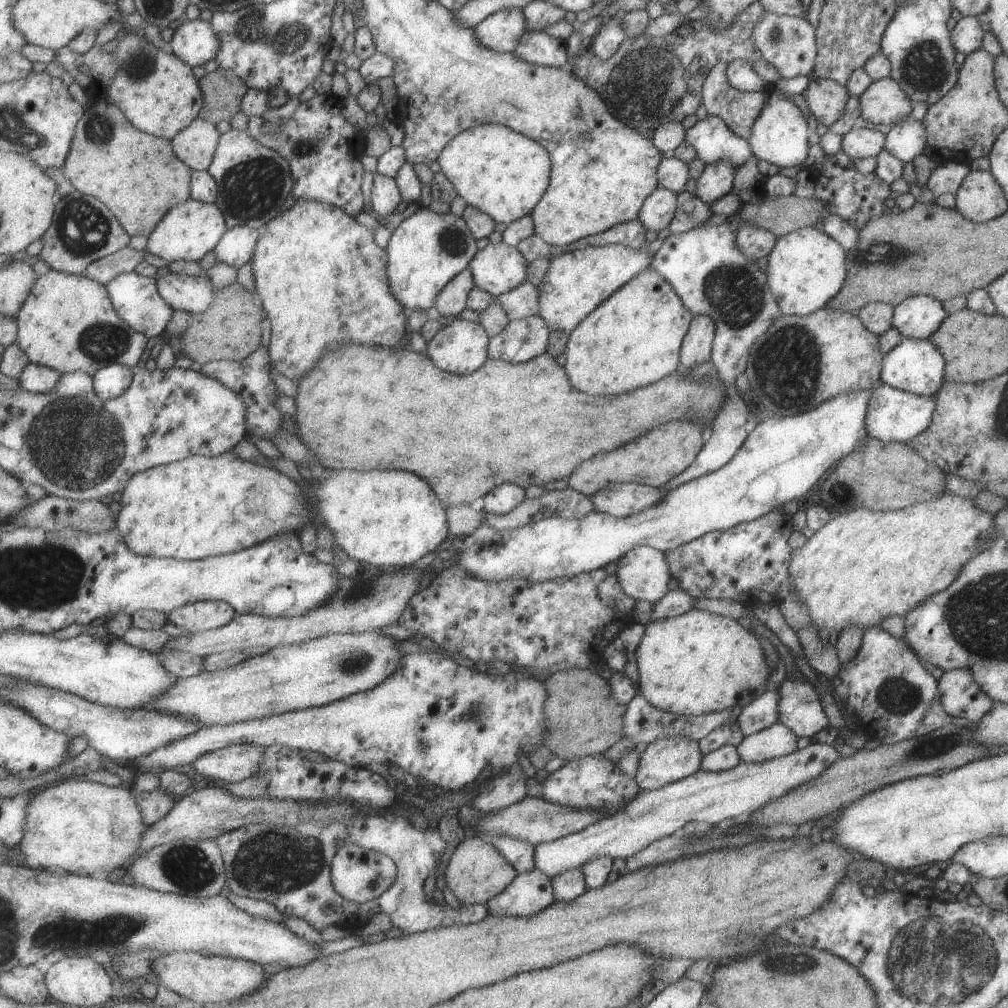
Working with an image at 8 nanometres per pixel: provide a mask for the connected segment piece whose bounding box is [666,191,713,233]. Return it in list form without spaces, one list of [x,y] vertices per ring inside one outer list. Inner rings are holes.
[[[680,192],[677,196],[677,206],[674,215],[666,226],[671,233],[684,233],[694,226],[704,224],[713,214],[709,205],[705,204],[699,197]]]

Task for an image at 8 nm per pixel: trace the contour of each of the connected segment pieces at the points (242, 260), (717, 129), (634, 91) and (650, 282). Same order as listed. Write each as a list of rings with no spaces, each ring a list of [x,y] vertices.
[[[248,226],[229,229],[214,250],[215,260],[241,268],[252,260],[262,235],[262,231]]]
[[[705,115],[684,132],[684,140],[696,152],[697,158],[709,164],[727,159],[737,170],[751,155],[749,143],[739,138],[716,116]]]
[[[759,1],[752,2],[735,17],[734,23],[722,31],[712,31],[705,21],[686,21],[676,26],[672,32],[663,37],[646,36],[644,41],[625,37],[616,51],[609,58],[600,59],[589,47],[580,46],[574,64],[569,70],[588,84],[605,103],[607,110],[624,122],[627,126],[638,130],[641,134],[650,134],[662,124],[677,121],[681,122],[685,116],[693,114],[701,102],[702,82],[705,75],[716,65],[716,62],[728,63],[733,59],[754,61],[760,57],[758,50],[750,41],[750,32],[753,25],[765,13]]]
[[[647,267],[634,274],[623,286],[590,310],[568,333],[562,355],[565,358],[565,374],[571,386],[575,386],[575,390],[579,392],[593,396],[617,396],[621,394],[621,390],[635,390],[671,374],[681,366],[682,338],[692,316],[671,285],[655,270]]]

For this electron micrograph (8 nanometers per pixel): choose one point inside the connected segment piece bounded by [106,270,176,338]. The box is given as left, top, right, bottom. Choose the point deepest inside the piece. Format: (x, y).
(138, 299)

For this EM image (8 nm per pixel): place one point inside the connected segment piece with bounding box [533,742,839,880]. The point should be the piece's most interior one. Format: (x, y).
(711, 797)

